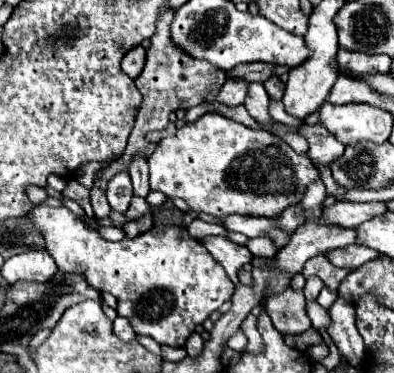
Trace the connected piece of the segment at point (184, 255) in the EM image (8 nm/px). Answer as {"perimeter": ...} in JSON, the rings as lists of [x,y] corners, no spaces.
{"perimeter":[[[46,204],[34,206],[28,212],[30,224],[38,228],[46,242],[46,250],[64,272],[82,272],[86,282],[96,290],[108,290],[118,300],[118,316],[128,318],[136,334],[152,336],[162,346],[182,348],[194,328],[232,298],[234,284],[220,262],[194,240],[186,228],[176,224],[180,210],[160,210],[166,220],[156,218],[152,230],[134,240],[108,242],[94,228],[88,228],[66,206],[52,208]]]}

